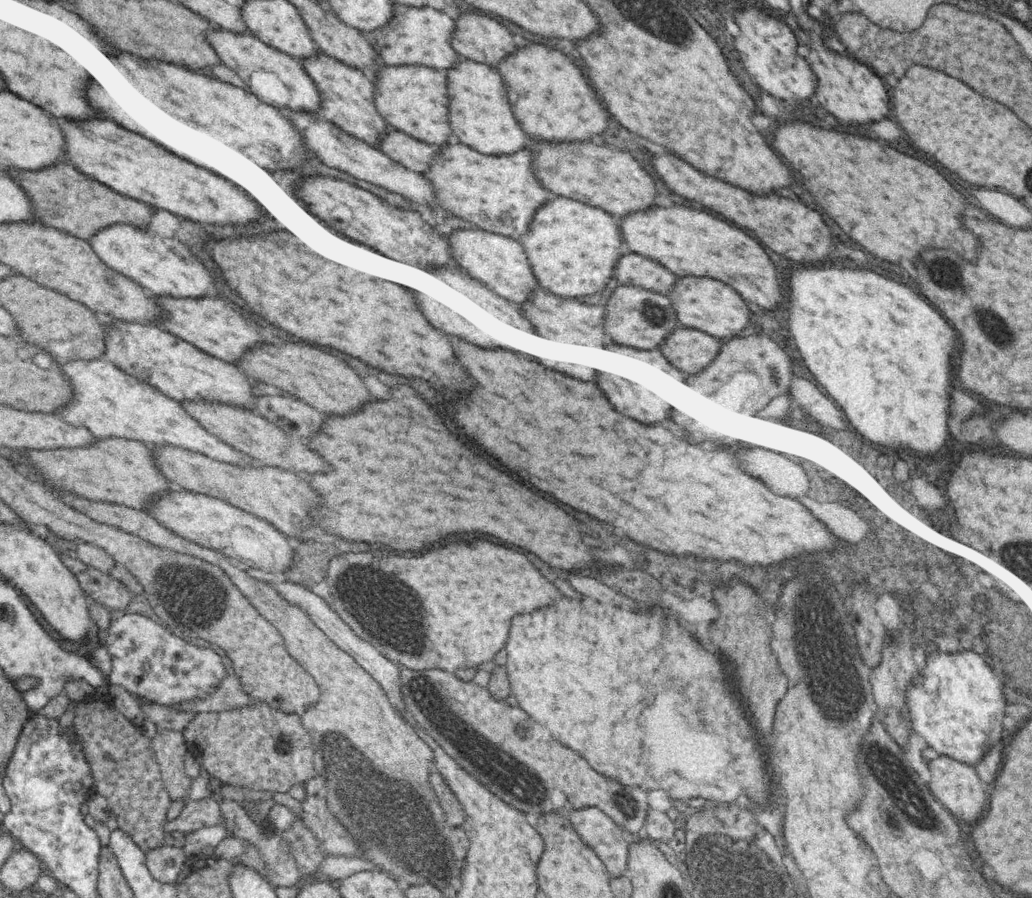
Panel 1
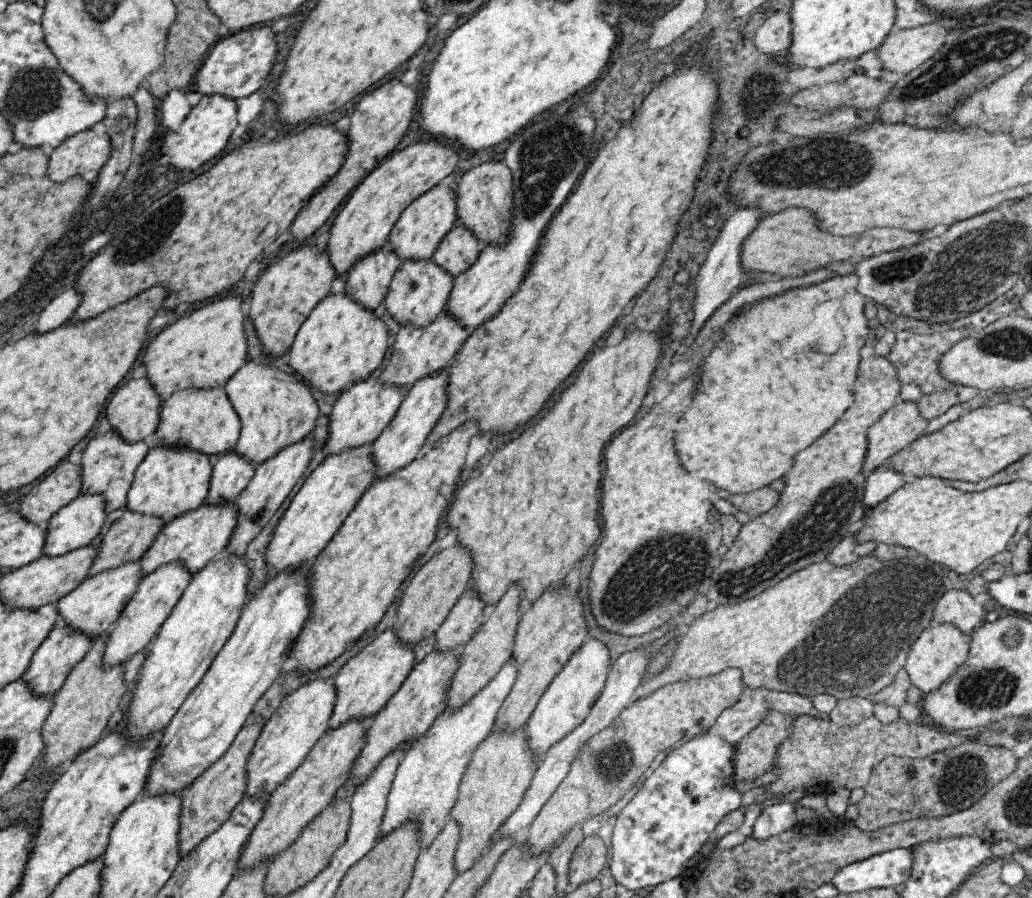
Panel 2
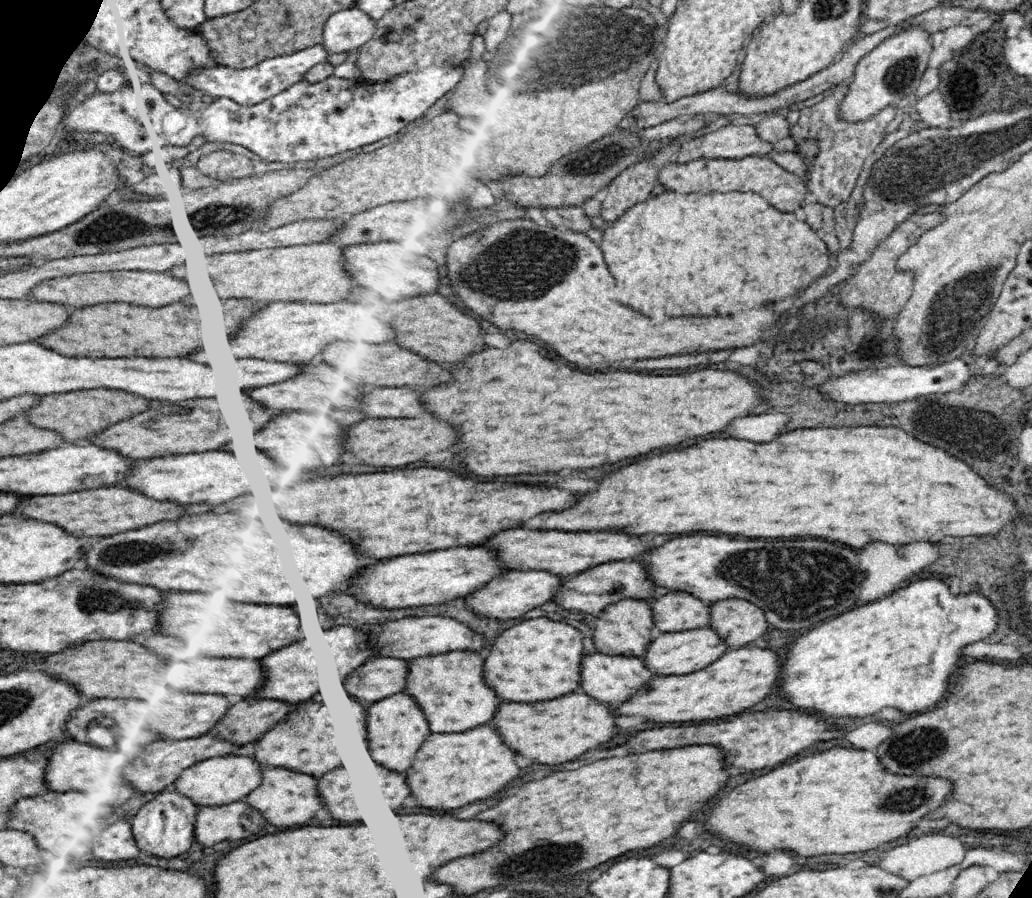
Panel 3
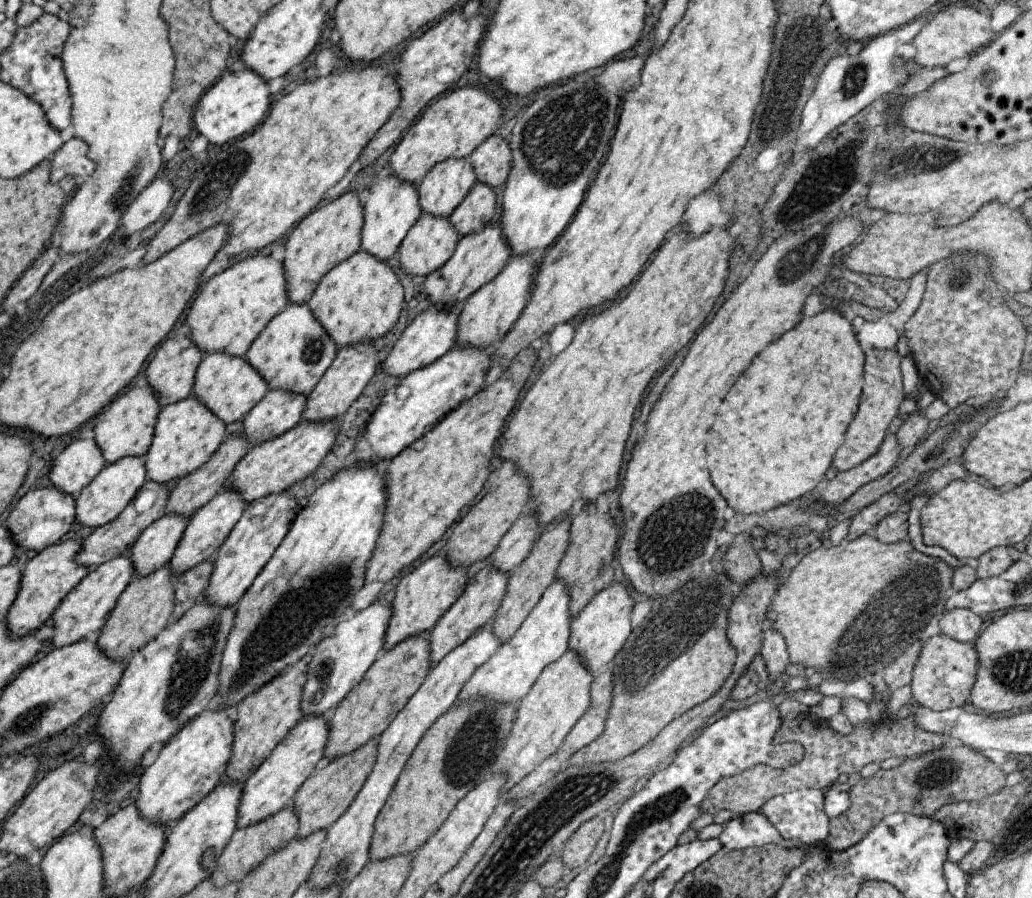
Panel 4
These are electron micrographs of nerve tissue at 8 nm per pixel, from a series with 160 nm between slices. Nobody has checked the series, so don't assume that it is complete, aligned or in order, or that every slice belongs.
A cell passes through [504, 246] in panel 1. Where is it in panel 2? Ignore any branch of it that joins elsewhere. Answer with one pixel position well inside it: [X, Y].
[359, 414]

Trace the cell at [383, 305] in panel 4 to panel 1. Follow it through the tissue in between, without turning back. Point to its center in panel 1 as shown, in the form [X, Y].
[571, 247]

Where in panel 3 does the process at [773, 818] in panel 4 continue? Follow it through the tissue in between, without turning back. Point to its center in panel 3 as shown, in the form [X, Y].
[374, 1]

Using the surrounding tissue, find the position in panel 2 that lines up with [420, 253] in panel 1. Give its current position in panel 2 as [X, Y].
[315, 520]

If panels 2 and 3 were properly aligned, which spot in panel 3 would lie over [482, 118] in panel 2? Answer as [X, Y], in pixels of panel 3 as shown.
[785, 659]

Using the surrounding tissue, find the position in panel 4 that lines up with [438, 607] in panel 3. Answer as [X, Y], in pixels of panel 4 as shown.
[342, 432]

